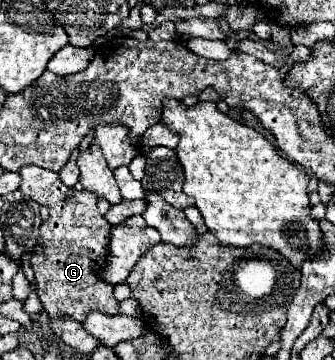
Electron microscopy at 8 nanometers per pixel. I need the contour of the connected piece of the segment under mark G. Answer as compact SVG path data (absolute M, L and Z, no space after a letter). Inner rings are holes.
M35 165L21 167L21 191L31 195L39 205L49 207L49 219L41 225L39 241L43 251L33 253L31 265L35 269L37 293L49 317L73 317L83 321L91 311L105 315L119 313L119 301L113 297L113 287L97 277L97 269L105 265L109 255L111 225L105 223L97 211L97 195L89 191L75 191L57 177L55 171Z

